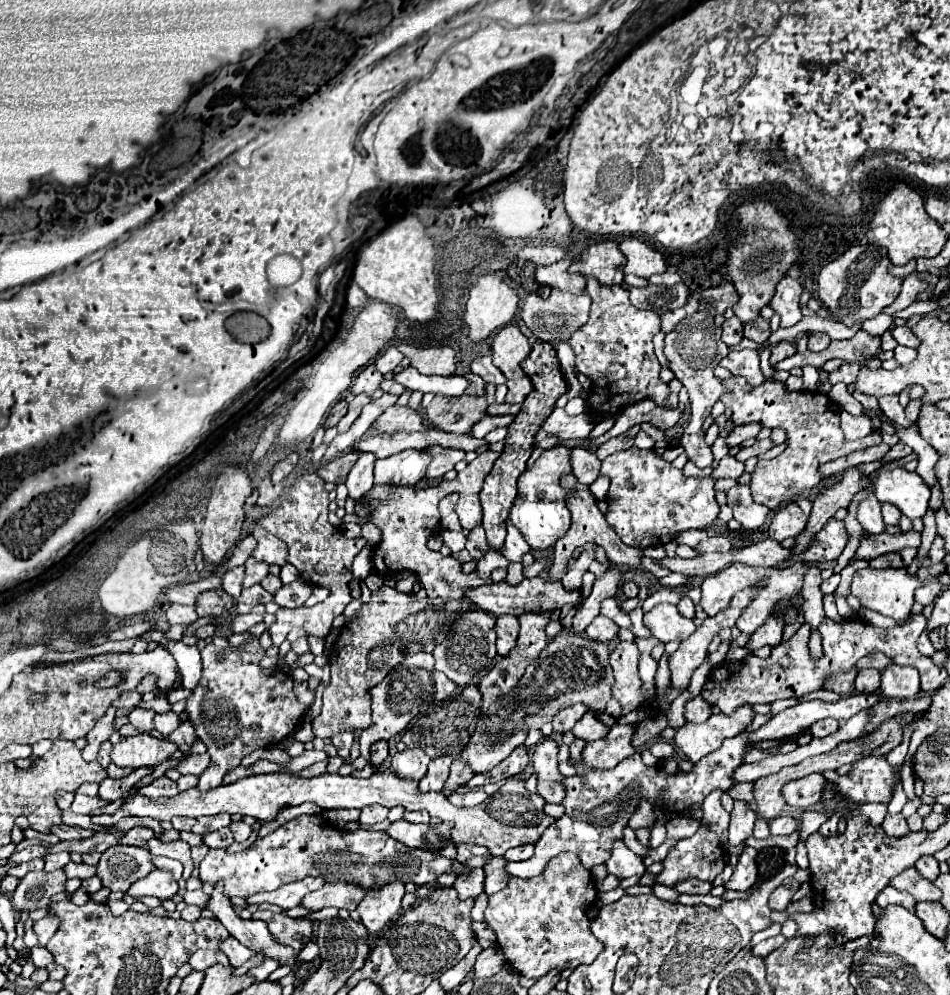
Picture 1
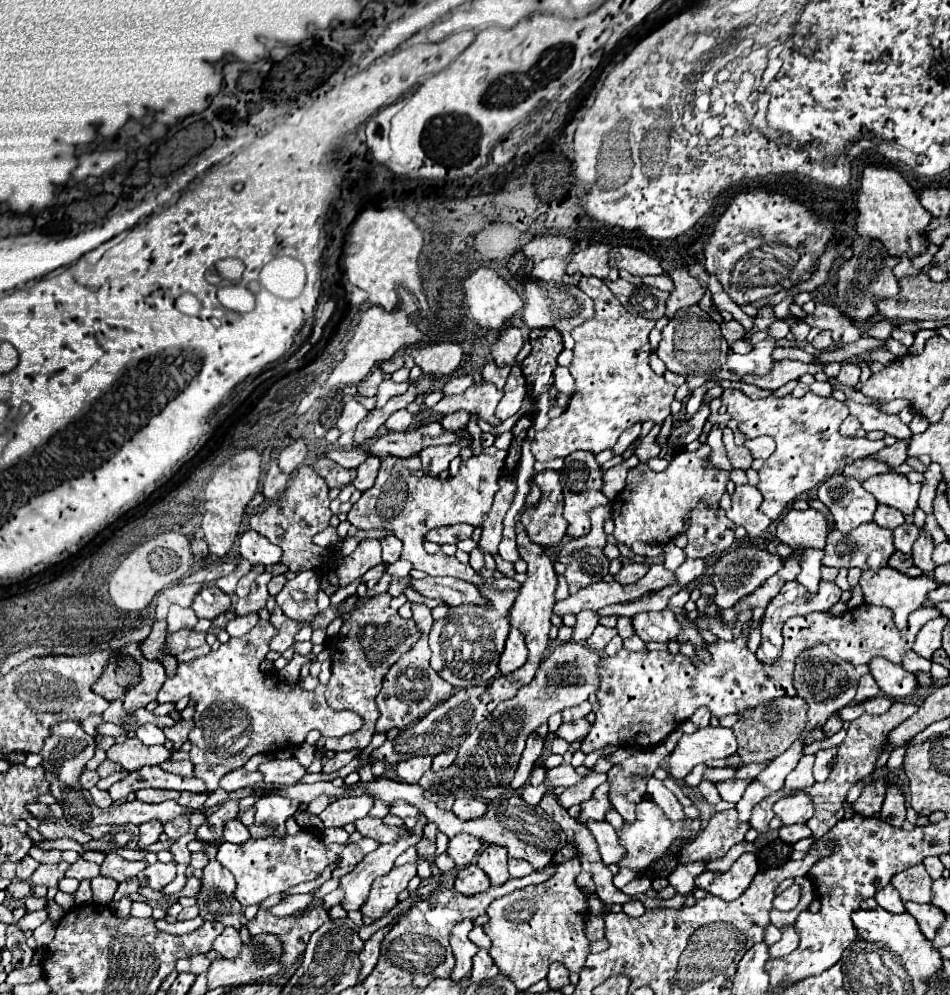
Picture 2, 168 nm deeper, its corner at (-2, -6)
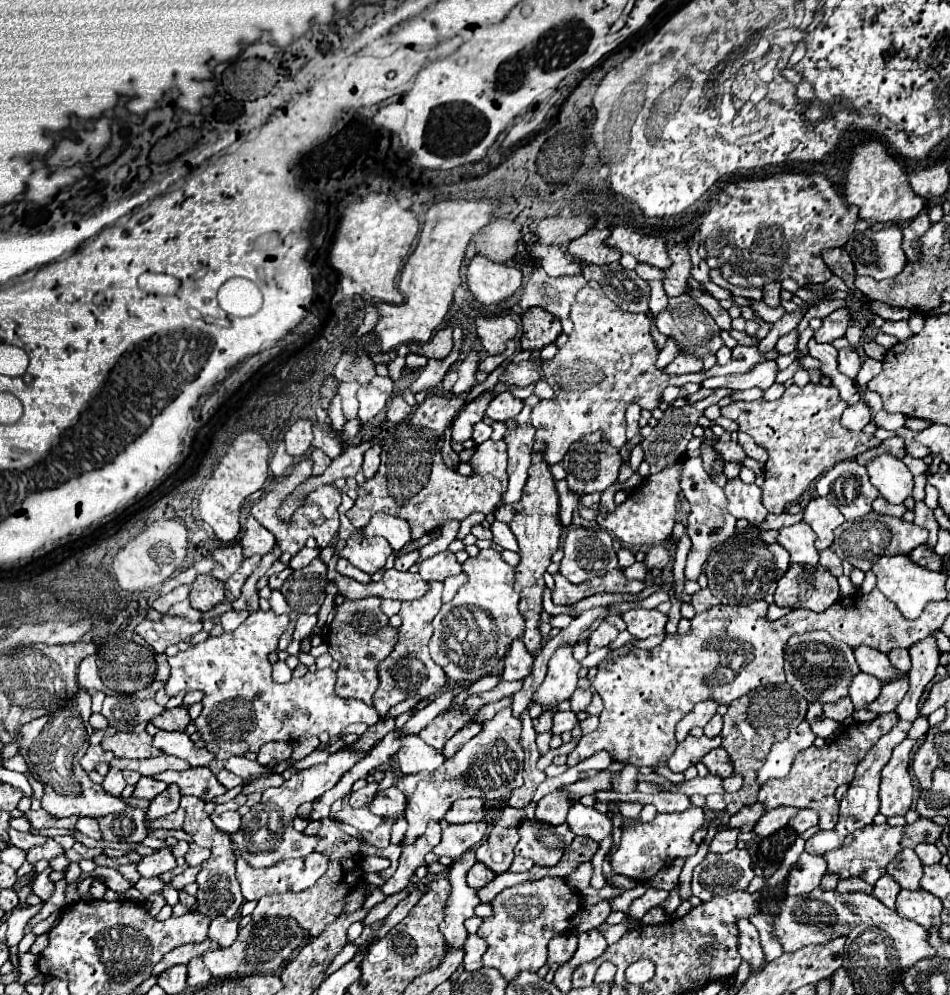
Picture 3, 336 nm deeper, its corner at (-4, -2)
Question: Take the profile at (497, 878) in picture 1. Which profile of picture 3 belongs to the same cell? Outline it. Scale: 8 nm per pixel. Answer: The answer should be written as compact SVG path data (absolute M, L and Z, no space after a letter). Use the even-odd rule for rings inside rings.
M532 801L524 809L512 809L512 807L502 807L500 813L492 815L494 827L488 835L488 839L476 849L476 859L484 863L490 871L496 875L508 871L512 859L514 859L514 845L518 843L518 833L514 825L522 821L522 817L534 817L536 803Z

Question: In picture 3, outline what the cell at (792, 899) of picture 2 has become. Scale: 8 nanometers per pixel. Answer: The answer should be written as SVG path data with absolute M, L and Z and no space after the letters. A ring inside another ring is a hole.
M802 853L798 863L790 869L790 877L786 883L788 895L808 895L812 889L820 885L822 875L826 873L826 861L822 855Z

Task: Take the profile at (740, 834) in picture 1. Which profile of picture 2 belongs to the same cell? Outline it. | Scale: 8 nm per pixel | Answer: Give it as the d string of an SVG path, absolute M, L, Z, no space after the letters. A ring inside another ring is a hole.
M794 741L780 757L776 757L772 763L768 763L768 767L764 767L760 771L760 775L748 785L744 797L736 803L738 809L738 819L742 823L750 821L752 809L758 801L762 801L764 797L772 795L774 791L784 787L784 779L786 775L798 765L798 761L802 759L802 749L804 749L804 741Z

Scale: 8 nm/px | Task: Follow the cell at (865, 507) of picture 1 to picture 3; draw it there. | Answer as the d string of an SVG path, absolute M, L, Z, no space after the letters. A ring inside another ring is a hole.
M842 461L826 471L818 483L816 493L836 505L846 521L856 521L872 511L872 501L880 495L870 483L866 467L856 461Z

